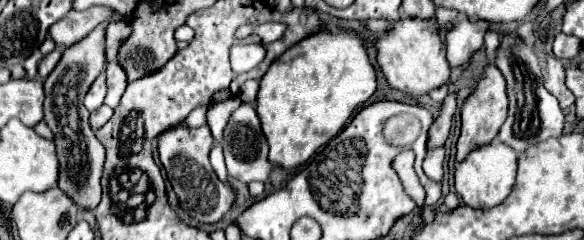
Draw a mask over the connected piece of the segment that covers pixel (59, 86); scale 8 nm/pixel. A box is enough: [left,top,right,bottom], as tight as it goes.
[44,23,108,209]

